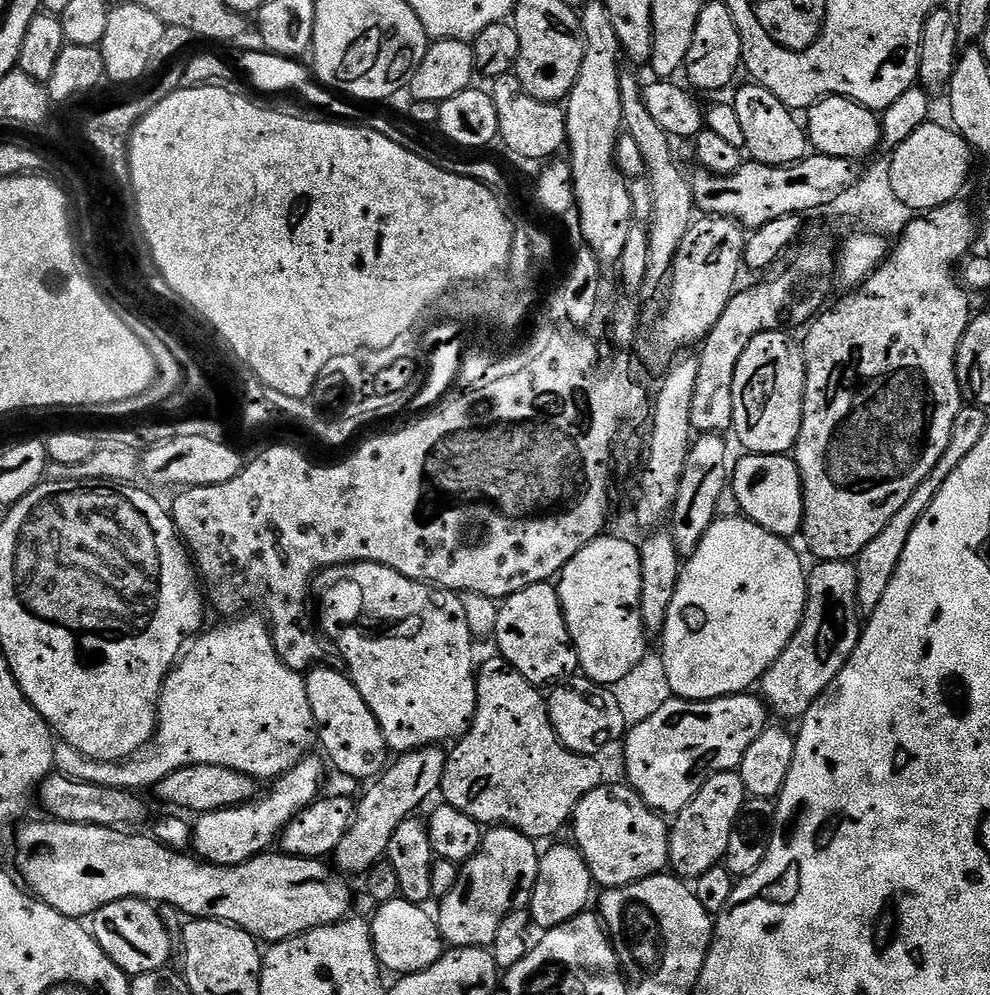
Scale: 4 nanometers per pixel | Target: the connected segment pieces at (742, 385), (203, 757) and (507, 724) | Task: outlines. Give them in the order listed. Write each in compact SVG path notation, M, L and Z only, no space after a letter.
M787 331L763 332L746 346L746 354L734 370L734 414L731 431L736 432L743 451L758 456L782 456L791 453L796 447L796 439L802 430L804 413L804 391L806 390L806 366L803 351L788 337Z
M244 614L239 618L229 619L227 622L220 622L217 628L209 627L207 630L201 631L185 647L181 657L172 665L172 671L164 680L163 686L160 688L160 704L156 707L156 733L152 736L152 743L147 748L141 748L135 756L129 756L127 760L115 760L114 762L106 762L105 760L91 760L89 756L83 756L78 750L74 750L74 746L60 742L57 743L54 750L54 768L55 771L61 772L66 778L74 778L78 782L90 782L94 786L102 786L110 790L126 790L127 792L139 793L140 788L155 789L158 782L162 782L162 778L166 778L171 772L177 772L183 768L189 768L195 764L209 764L210 766L226 766L230 770L238 770L242 774L255 778L257 781L267 782L275 781L277 778L289 772L296 764L300 763L305 756L313 751L314 745L318 740L318 729L314 722L314 714L310 710L310 698L306 698L306 682L304 676L299 672L290 670L290 666L286 666L286 662L282 662L282 658L278 658L278 650L272 641L272 630L267 623L259 615Z
M493 654L485 664L483 661L476 674L476 713L468 731L455 741L456 749L448 752L439 787L443 803L462 810L462 814L470 814L481 826L513 828L532 840L555 837L555 832L571 821L578 802L606 780L596 756L583 756L564 747L550 722L545 693L540 692L543 691L522 678L503 656Z

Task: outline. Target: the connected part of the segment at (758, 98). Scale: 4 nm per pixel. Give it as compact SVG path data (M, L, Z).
M747 82L736 92L731 101L742 125L743 151L748 152L757 164L769 164L781 168L787 164L796 164L809 155L810 145L805 125L795 120L793 109L788 108L770 90L755 82Z

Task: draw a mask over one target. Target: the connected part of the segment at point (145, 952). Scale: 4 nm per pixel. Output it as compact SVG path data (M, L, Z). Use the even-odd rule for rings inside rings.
M119 900L102 906L102 910L91 917L90 931L98 946L102 946L104 953L129 977L165 967L172 956L174 941L166 934L159 911L146 900Z

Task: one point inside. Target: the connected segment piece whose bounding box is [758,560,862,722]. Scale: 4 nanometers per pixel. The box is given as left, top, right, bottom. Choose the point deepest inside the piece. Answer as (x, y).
(830, 632)

